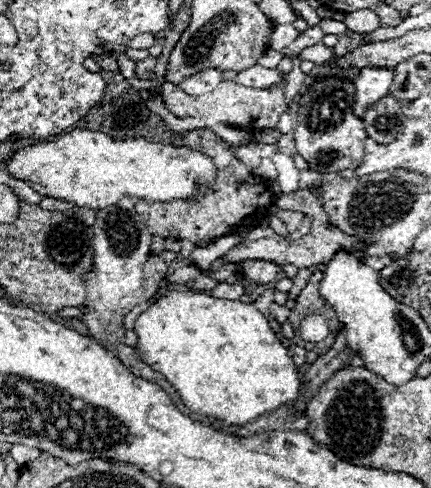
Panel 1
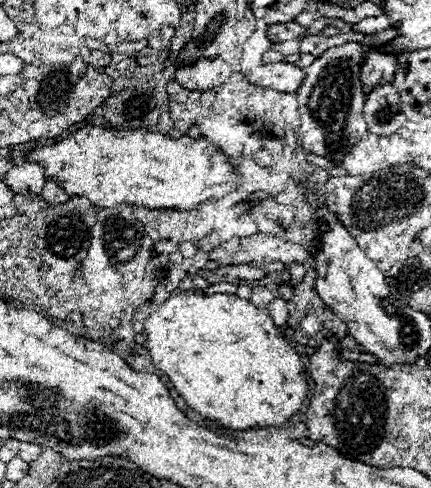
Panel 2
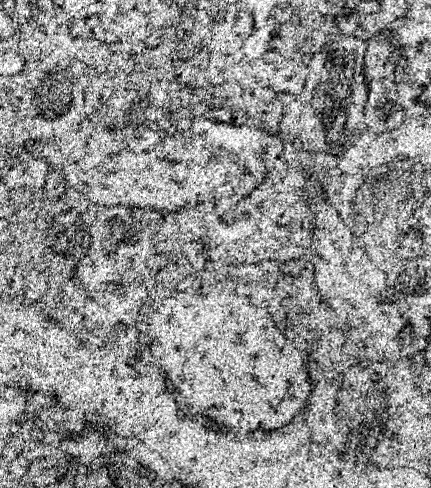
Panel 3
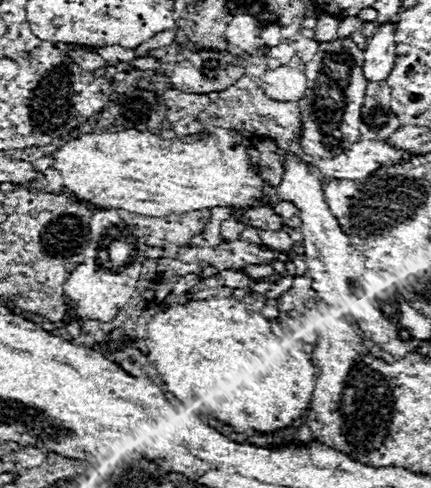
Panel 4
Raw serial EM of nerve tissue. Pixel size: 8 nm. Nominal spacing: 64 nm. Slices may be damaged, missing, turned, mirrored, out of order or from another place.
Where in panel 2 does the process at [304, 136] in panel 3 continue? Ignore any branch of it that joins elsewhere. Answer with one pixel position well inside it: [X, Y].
[330, 101]

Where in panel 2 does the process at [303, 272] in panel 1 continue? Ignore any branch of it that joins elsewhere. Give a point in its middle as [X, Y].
[298, 272]

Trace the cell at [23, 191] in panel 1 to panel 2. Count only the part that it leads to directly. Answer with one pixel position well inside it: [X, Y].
[27, 179]

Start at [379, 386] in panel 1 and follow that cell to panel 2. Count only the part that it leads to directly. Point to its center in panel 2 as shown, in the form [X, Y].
[398, 417]

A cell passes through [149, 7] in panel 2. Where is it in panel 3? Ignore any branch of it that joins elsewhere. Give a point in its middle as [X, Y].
[108, 0]

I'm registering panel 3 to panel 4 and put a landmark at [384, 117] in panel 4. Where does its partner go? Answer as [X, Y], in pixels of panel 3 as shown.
[388, 114]

